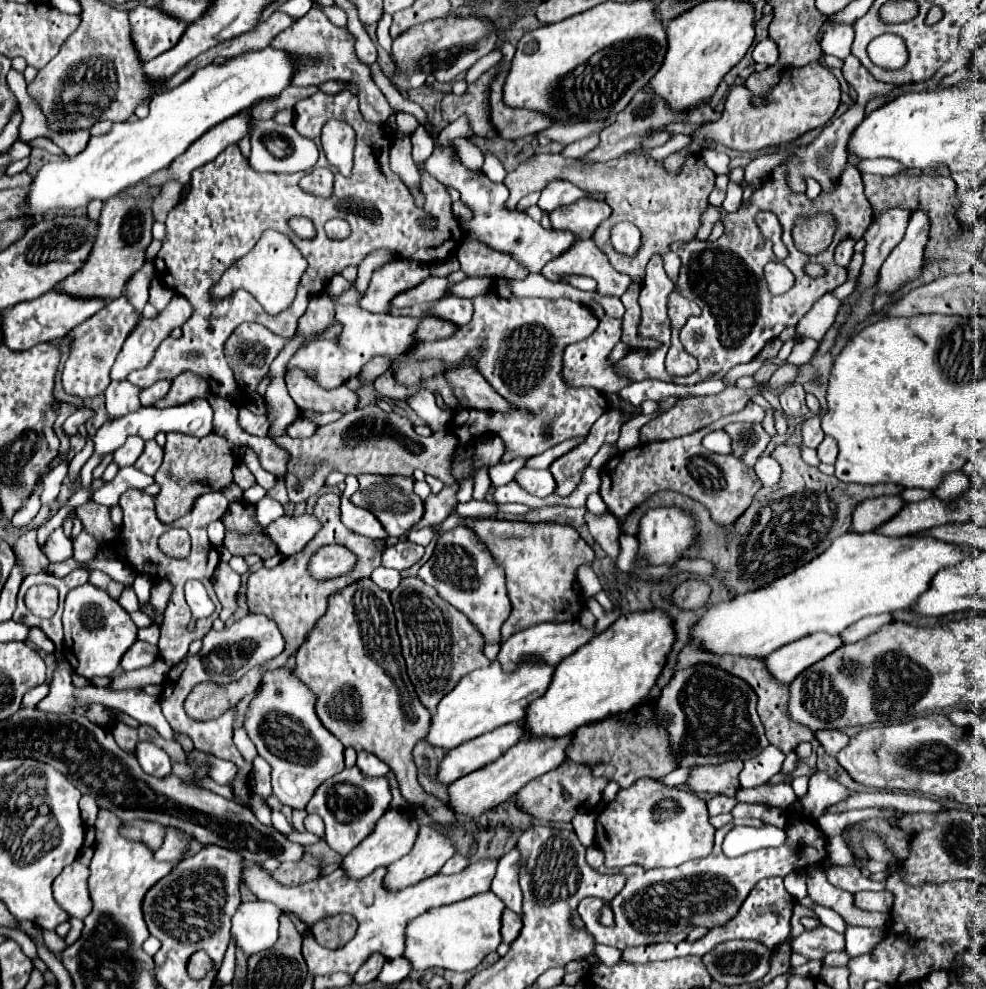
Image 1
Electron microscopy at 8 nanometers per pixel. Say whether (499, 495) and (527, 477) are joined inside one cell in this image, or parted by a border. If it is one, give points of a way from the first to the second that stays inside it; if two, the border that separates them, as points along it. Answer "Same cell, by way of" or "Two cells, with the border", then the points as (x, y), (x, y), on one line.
Two cells, with the border (513, 481), (517, 482), (518, 486), (520, 486), (520, 488), (523, 488), (528, 494), (537, 496), (541, 500), (545, 500)

